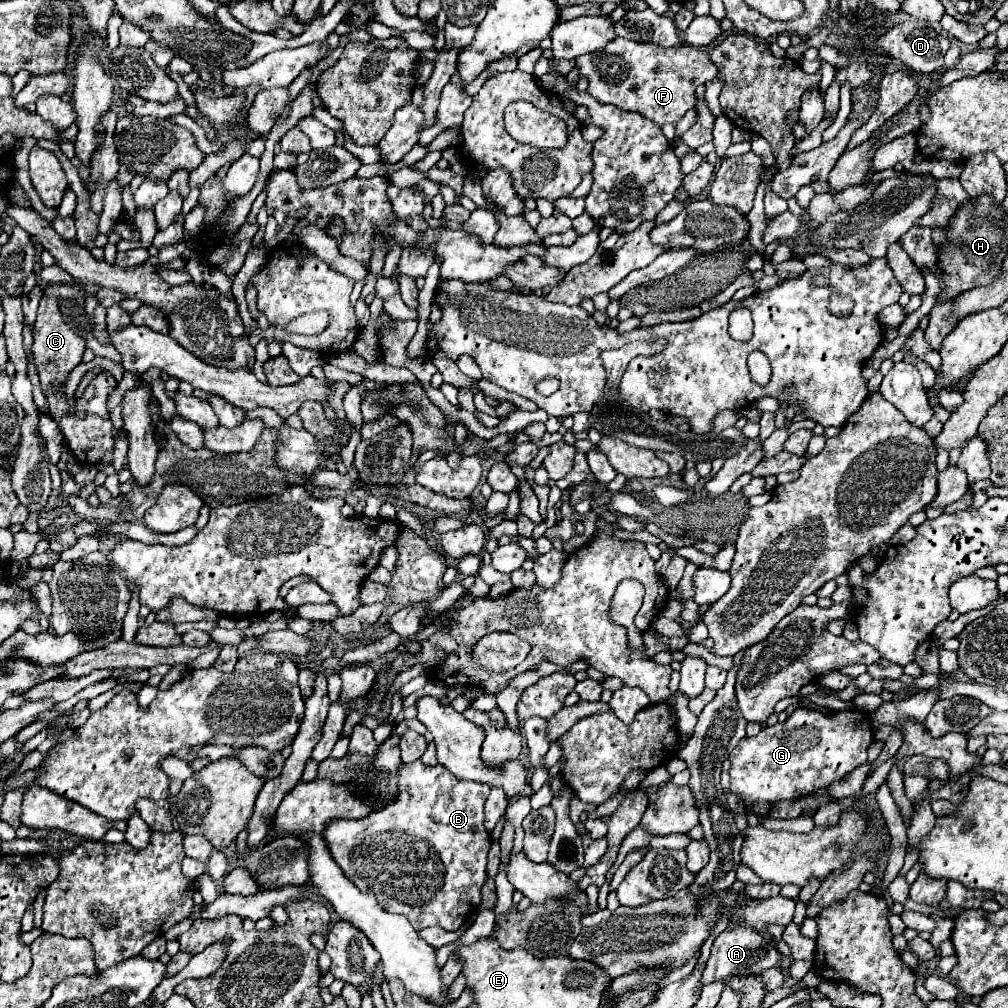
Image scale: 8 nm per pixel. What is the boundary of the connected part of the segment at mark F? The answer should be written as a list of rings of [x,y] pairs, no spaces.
[[[618,36],[614,40],[610,40],[602,52],[590,52],[590,54],[578,56],[574,62],[576,62],[574,68],[578,70],[578,78],[588,78],[588,90],[594,98],[598,98],[600,102],[606,102],[606,104],[614,104],[618,108],[640,112],[642,116],[656,122],[658,126],[662,126],[666,122],[674,124],[676,120],[680,120],[684,116],[684,112],[694,108],[694,90],[700,84],[714,80],[718,74],[716,66],[710,62],[708,54],[700,48],[694,48],[688,44],[682,44],[678,48],[662,48],[658,44],[632,42],[632,40],[618,38]]]

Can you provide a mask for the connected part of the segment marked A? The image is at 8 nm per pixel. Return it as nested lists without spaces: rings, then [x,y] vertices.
[[[728,926],[714,940],[710,960],[702,972],[700,988],[704,988],[704,984],[712,984],[714,980],[726,984],[734,976],[760,976],[768,968],[780,968],[782,970],[782,962],[780,962],[780,954],[778,954],[776,946],[772,946],[772,942],[766,942],[764,936],[760,932],[754,932],[752,928]]]

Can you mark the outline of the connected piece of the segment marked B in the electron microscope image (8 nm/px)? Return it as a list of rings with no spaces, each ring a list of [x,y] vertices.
[[[420,760],[400,766],[400,794],[398,798],[362,820],[332,820],[322,832],[334,862],[364,894],[376,894],[378,904],[386,912],[402,914],[416,930],[426,926],[440,926],[444,930],[458,930],[480,906],[482,886],[486,882],[486,856],[490,850],[490,832],[484,828],[484,802],[490,794],[488,784],[472,780],[458,780],[450,776],[442,764],[424,766]]]

